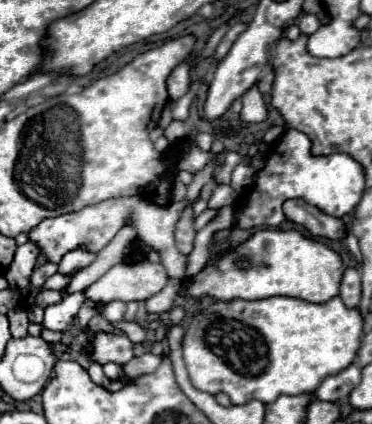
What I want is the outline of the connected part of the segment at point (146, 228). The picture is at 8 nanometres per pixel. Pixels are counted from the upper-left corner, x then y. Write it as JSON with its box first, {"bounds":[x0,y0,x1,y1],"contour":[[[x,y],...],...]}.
{"bounds":[28,196,188,280],"contour":[[[142,196],[114,198],[114,200],[104,200],[100,204],[94,204],[94,206],[86,206],[78,212],[72,212],[72,214],[62,214],[58,218],[46,218],[28,236],[32,242],[40,244],[42,254],[46,254],[48,262],[58,264],[60,258],[68,250],[74,250],[80,244],[86,244],[86,248],[92,252],[102,250],[114,238],[114,234],[124,226],[124,222],[128,222],[132,218],[136,224],[136,230],[138,230],[138,240],[142,240],[144,244],[148,244],[152,250],[156,250],[160,254],[160,262],[164,264],[170,278],[182,280],[184,272],[186,272],[188,258],[184,254],[180,254],[176,248],[174,228],[182,216],[184,206],[186,206],[186,202],[170,202],[166,206],[158,206],[158,204],[148,202]]]}

